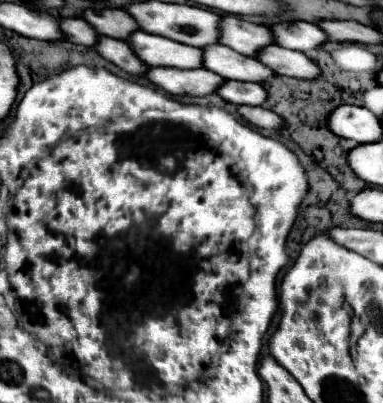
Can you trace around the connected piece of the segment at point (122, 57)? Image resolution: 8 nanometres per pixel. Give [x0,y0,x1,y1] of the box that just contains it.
[93,36,147,76]

